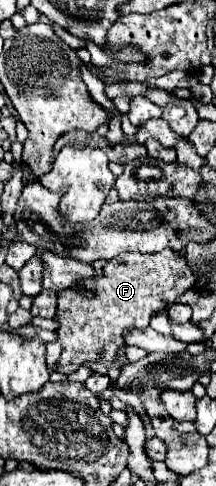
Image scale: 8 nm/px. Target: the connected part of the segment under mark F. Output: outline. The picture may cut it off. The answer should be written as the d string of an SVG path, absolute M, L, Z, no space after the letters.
M159 251L153 255L121 253L111 259L101 279L87 279L85 291L93 291L93 297L77 293L73 289L59 293L57 321L61 323L57 335L63 343L63 353L57 363L59 373L73 373L85 361L101 361L107 367L113 363L117 349L123 345L123 331L131 327L147 327L155 311L167 309L177 295L195 285L193 273L177 251Z

